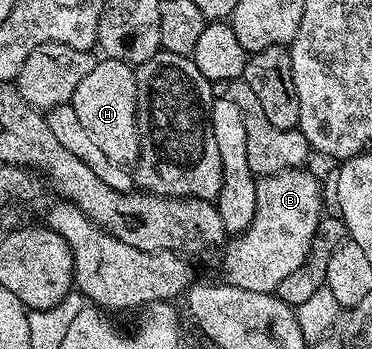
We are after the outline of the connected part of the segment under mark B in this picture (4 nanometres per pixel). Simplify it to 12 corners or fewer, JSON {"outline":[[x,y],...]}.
{"outline":[[300,167],[258,178],[221,249],[226,284],[275,293],[325,213]]}

